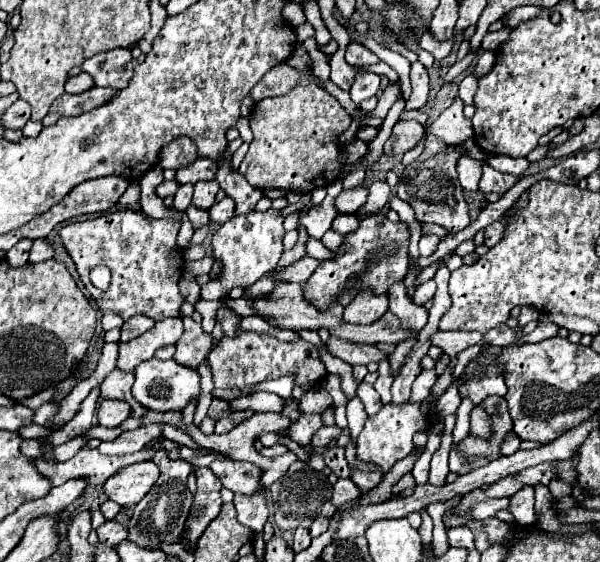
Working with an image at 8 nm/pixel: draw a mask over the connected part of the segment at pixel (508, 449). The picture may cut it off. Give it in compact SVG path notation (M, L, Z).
M514 431L510 432L501 446L502 455L512 455L520 448L520 438L515 435Z

